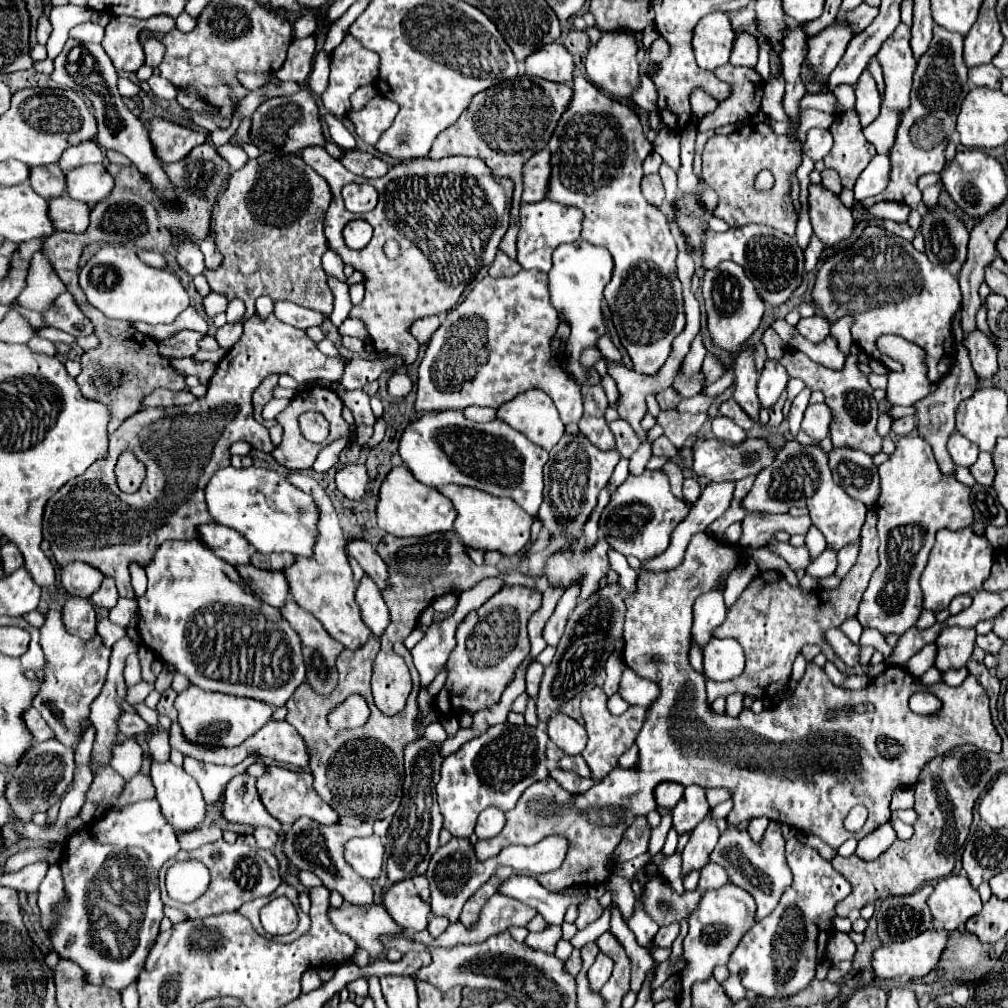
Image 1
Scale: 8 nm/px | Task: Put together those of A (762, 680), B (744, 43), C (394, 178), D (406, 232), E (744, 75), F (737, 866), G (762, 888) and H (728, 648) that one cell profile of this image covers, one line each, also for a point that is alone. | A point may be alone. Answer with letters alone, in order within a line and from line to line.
A
B
C D
E
F G
H

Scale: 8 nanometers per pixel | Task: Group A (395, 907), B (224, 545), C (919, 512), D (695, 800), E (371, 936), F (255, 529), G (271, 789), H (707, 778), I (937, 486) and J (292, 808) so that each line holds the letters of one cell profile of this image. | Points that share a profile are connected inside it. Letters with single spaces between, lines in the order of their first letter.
A
B
C I
D
E
F
G J
H

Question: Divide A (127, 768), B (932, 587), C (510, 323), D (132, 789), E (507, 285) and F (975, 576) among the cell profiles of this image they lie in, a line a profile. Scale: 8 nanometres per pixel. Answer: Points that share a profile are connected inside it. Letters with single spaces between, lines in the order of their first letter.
A
B F
C E
D

